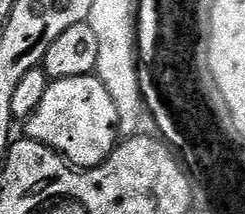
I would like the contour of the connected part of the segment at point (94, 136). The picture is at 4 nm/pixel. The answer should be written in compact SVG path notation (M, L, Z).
M94 73L55 78L24 127L29 138L48 145L79 169L100 165L120 142L116 102Z

